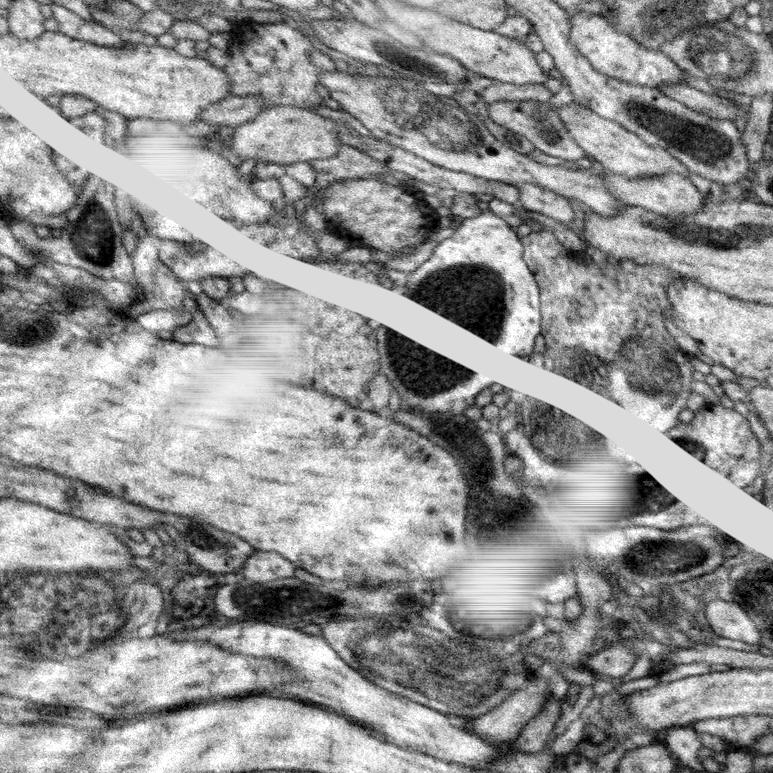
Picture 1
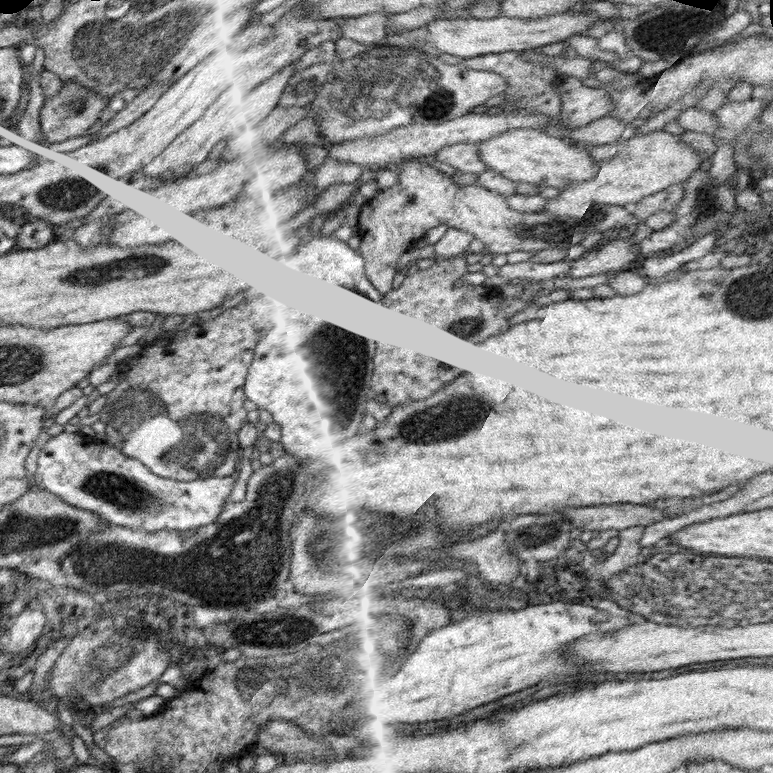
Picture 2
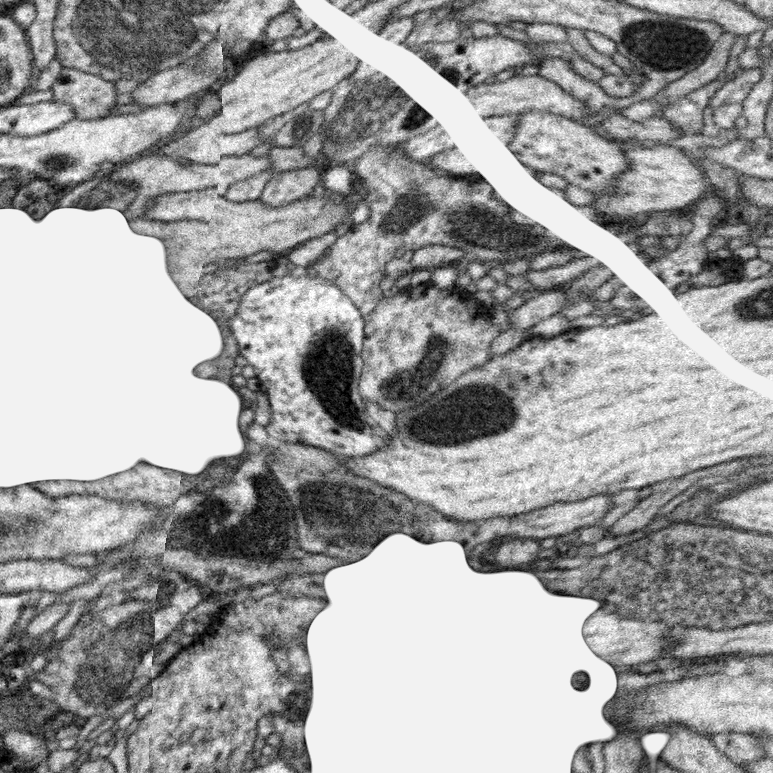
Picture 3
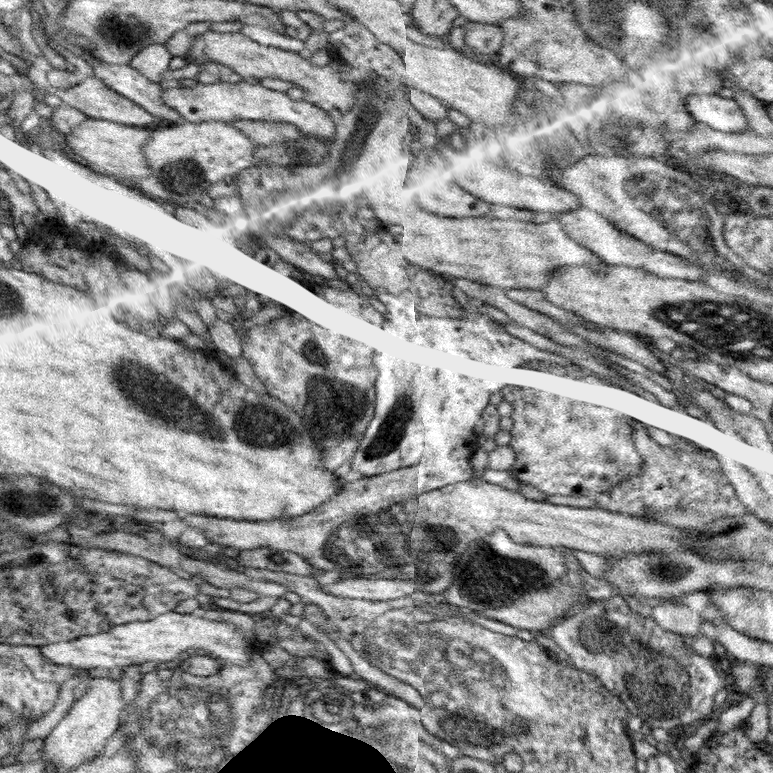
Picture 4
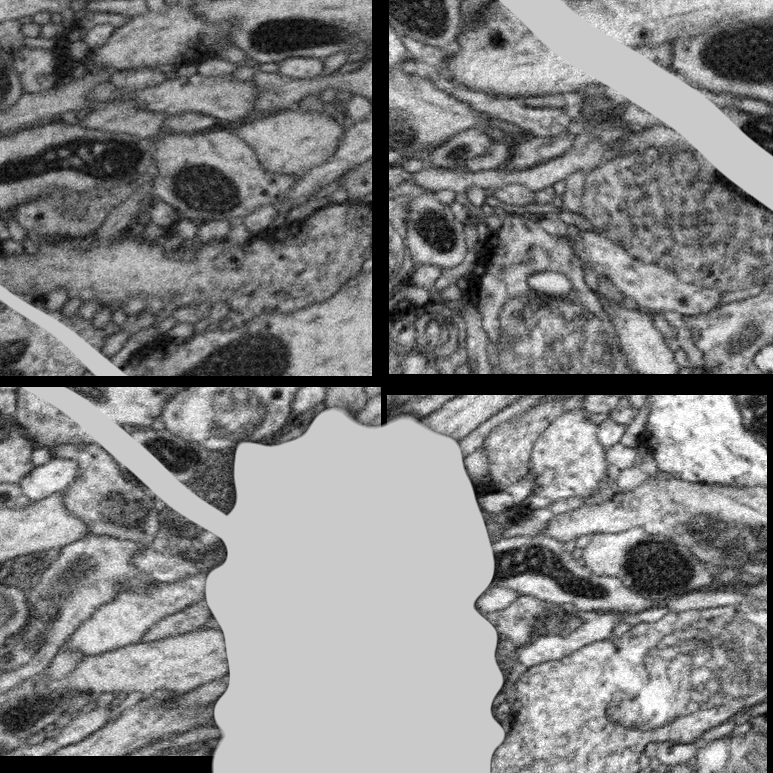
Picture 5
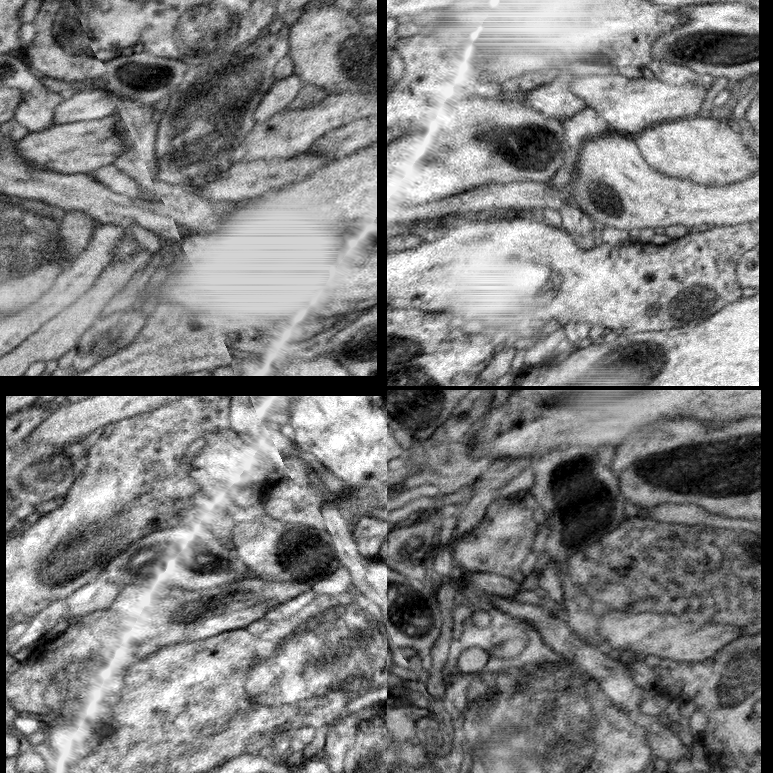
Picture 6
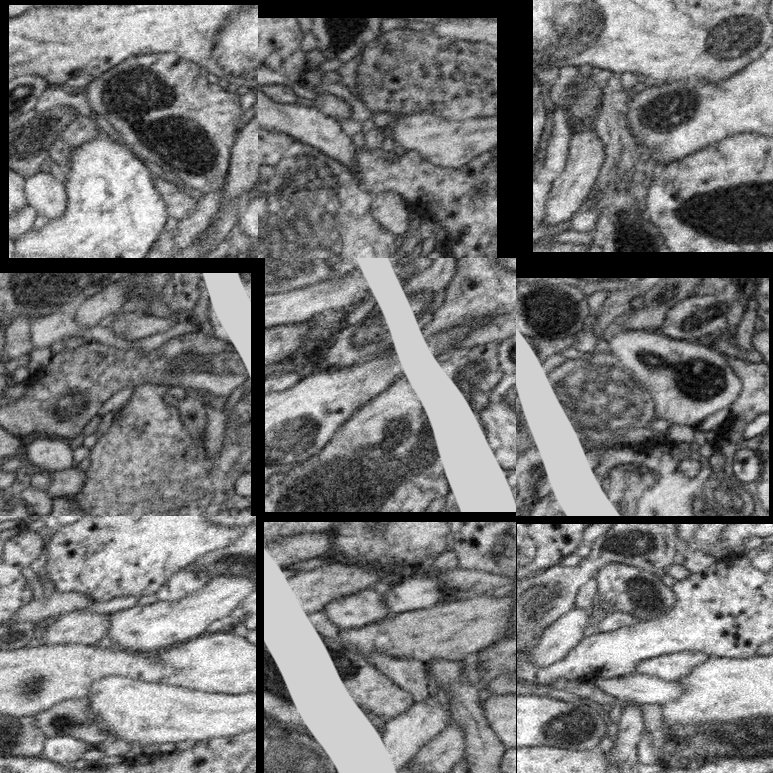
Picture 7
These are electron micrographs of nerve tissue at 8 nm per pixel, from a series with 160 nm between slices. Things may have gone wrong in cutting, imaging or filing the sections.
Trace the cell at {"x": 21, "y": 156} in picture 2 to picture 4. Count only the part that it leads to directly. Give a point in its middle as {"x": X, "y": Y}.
{"x": 720, "y": 113}

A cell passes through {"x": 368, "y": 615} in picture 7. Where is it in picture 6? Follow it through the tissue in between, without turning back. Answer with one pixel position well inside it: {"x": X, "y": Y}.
{"x": 37, "y": 113}

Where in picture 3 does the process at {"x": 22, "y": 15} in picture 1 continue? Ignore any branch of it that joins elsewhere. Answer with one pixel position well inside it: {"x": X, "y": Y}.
{"x": 760, "y": 1}

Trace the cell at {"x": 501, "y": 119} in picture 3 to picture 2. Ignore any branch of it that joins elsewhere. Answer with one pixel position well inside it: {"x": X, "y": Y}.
{"x": 465, "y": 157}

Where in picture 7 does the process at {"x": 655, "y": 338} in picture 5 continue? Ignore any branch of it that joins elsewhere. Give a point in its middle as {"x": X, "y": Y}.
{"x": 306, "y": 123}

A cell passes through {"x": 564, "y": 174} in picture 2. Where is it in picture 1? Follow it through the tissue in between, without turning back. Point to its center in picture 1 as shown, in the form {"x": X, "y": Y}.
{"x": 282, "y": 135}

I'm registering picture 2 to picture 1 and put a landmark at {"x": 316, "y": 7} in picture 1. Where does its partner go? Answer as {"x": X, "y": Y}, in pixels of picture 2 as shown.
{"x": 490, "y": 20}

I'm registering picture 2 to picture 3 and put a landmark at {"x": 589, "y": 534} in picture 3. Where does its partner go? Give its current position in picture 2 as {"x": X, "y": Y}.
{"x": 599, "y": 538}

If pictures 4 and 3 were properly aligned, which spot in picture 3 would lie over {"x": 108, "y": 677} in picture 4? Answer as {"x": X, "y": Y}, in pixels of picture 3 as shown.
{"x": 642, "y": 671}

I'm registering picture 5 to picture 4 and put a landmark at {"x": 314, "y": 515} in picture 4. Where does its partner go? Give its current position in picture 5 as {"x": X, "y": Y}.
{"x": 441, "y": 98}

